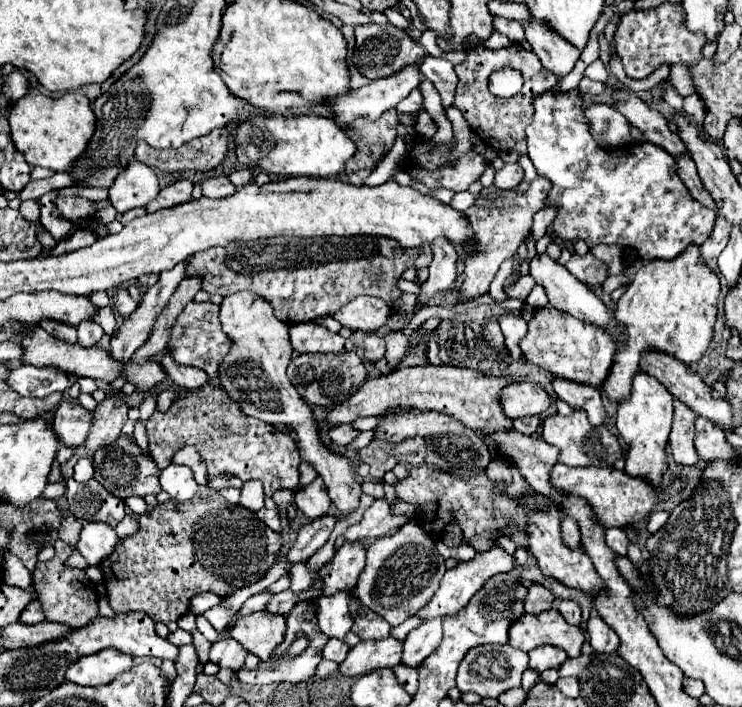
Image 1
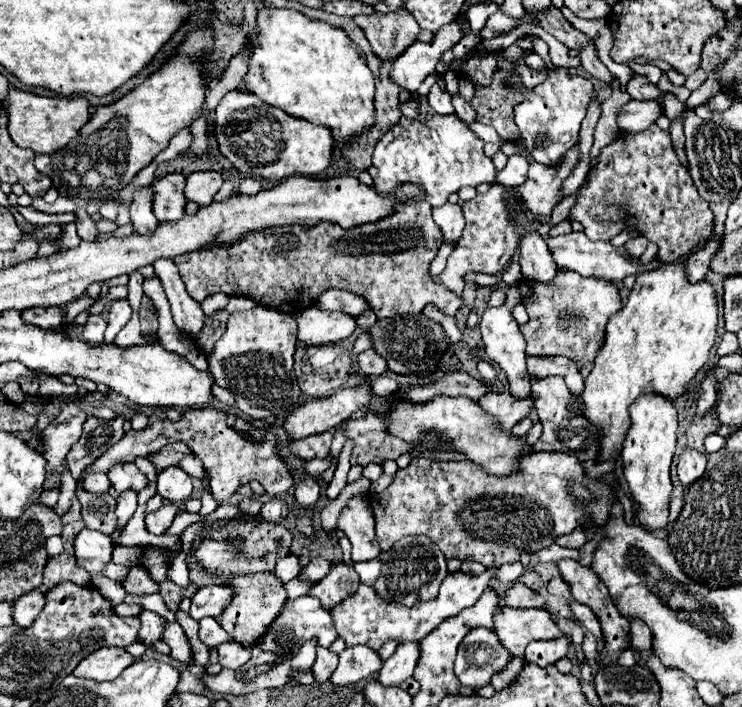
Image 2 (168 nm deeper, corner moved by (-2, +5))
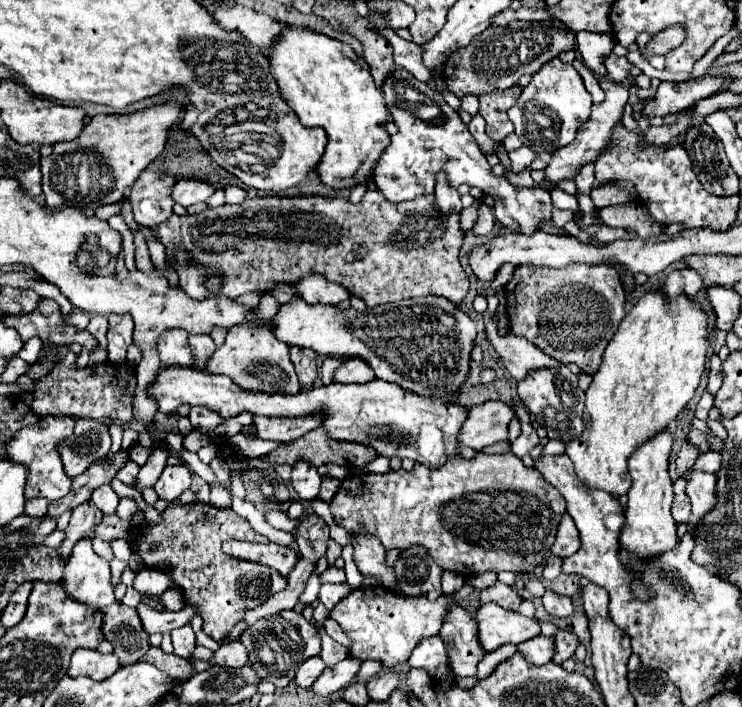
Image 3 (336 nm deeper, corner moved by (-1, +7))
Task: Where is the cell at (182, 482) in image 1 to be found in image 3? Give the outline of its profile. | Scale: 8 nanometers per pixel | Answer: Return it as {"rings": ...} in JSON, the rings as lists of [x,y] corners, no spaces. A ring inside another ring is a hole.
{"rings":[[[167,465],[155,483],[155,491],[159,499],[171,503],[175,501],[187,487],[191,485],[191,471],[185,465]]]}

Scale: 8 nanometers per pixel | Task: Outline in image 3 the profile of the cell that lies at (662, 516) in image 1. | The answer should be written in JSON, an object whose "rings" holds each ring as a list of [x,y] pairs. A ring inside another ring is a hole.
{"rings":[[[679,477],[673,485],[675,487],[675,499],[673,499],[671,511],[673,511],[673,519],[677,523],[685,523],[691,517],[691,505],[689,505],[689,497],[685,493],[685,483],[687,483],[685,477]]]}

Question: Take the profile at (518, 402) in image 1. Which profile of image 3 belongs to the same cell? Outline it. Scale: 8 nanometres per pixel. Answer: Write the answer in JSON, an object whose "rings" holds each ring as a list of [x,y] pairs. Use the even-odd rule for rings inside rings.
{"rings":[[[487,401],[469,411],[467,421],[461,425],[459,441],[475,451],[507,439],[507,425],[515,411],[501,401]]]}

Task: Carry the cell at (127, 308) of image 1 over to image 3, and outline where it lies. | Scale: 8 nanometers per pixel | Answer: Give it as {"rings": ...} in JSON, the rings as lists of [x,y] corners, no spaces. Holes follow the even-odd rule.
{"rings":[[[109,315],[109,361],[123,363],[127,355],[127,347],[133,343],[133,323],[129,315]]]}

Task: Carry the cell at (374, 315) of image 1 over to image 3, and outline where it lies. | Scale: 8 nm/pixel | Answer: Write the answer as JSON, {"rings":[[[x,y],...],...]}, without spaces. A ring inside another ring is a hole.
{"rings":[[[319,273],[305,275],[295,283],[295,289],[299,295],[305,297],[307,303],[321,303],[321,305],[339,305],[341,301],[349,299],[349,291],[341,287],[339,283],[327,281]]]}

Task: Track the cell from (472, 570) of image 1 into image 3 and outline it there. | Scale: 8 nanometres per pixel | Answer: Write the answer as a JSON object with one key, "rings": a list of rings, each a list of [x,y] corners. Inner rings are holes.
{"rings":[[[361,585],[333,607],[331,619],[335,619],[351,639],[353,657],[359,657],[361,661],[373,659],[381,661],[385,667],[395,667],[411,657],[411,651],[421,639],[439,633],[443,617],[447,615],[447,605],[451,603],[453,601],[447,595],[441,595],[437,601],[427,601],[425,597],[397,597],[393,591],[379,585]]]}

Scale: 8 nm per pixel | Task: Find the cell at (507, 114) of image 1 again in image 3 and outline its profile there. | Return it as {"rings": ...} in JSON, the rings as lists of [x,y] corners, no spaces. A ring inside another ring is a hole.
{"rings":[[[511,87],[507,91],[495,91],[479,97],[479,113],[487,121],[487,135],[493,141],[503,141],[509,133],[513,133],[511,121],[507,117],[507,111],[513,107],[513,103],[519,99],[521,87]]]}

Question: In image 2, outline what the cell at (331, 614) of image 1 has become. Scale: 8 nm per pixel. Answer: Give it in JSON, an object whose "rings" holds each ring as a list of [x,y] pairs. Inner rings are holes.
{"rings":[[[298,597],[298,599],[288,599],[280,617],[276,617],[276,621],[272,623],[272,629],[264,635],[264,639],[260,641],[258,649],[262,651],[296,651],[306,639],[318,637],[318,645],[330,647],[334,639],[338,639],[334,621],[332,621],[332,613],[328,609],[322,607],[320,601],[316,601],[316,597]]]}

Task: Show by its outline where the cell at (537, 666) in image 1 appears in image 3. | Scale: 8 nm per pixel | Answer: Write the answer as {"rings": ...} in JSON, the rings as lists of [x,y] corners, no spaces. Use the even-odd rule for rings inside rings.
{"rings":[[[537,635],[533,637],[531,641],[523,641],[517,645],[519,653],[535,663],[535,665],[543,665],[547,661],[553,659],[553,653],[555,653],[555,643],[553,643],[553,637],[545,637],[545,635]]]}

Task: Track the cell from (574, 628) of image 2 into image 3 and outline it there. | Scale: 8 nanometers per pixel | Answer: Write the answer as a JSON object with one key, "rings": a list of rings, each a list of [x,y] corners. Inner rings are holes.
{"rings":[[[559,629],[557,635],[555,635],[555,657],[553,657],[553,661],[557,665],[561,665],[569,657],[573,657],[577,645],[579,645],[579,641],[577,641],[577,637],[573,633]]]}

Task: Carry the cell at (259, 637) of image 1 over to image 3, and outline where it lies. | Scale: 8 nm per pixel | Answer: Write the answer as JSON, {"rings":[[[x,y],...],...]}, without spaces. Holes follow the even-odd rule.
{"rings":[[[169,503],[161,513],[159,523],[141,523],[139,527],[131,525],[131,549],[139,555],[141,565],[147,569],[171,573],[171,579],[183,591],[185,603],[195,607],[197,615],[203,617],[205,635],[215,641],[221,641],[223,635],[227,635],[227,631],[239,623],[239,619],[243,619],[245,611],[287,587],[285,577],[291,573],[299,557],[291,547],[281,547],[267,541],[267,537],[255,533],[249,521],[233,513],[233,509],[217,509],[209,503]],[[221,543],[224,553],[221,553]]]}

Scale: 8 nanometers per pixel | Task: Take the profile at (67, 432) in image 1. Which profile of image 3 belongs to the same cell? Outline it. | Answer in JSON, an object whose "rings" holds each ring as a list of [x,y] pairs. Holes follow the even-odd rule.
{"rings":[[[41,417],[39,419],[39,427],[35,429],[35,425],[25,427],[23,431],[15,433],[9,441],[7,441],[7,459],[13,463],[23,463],[27,467],[27,485],[25,485],[25,499],[35,499],[35,497],[43,497],[49,501],[57,501],[61,497],[65,497],[71,489],[71,479],[67,477],[67,473],[63,471],[61,459],[55,451],[55,443],[59,443],[61,439],[65,439],[67,435],[71,435],[75,427],[75,419],[67,419],[67,417]]]}

